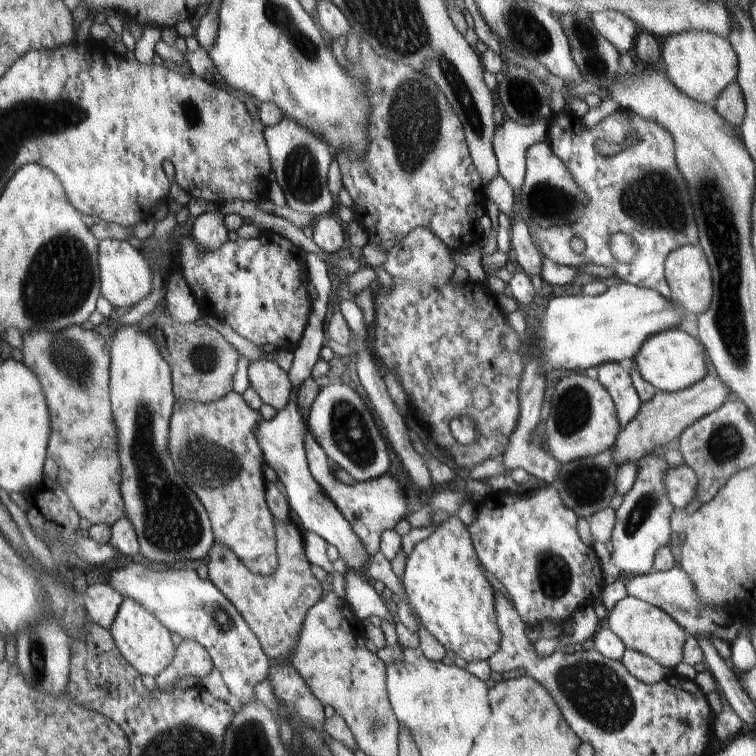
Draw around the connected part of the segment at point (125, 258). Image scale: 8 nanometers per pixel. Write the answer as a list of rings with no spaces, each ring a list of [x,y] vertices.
[[[107,239],[100,241],[97,247],[99,284],[101,295],[112,307],[134,307],[151,293],[152,270],[142,257],[140,250],[133,248],[128,241]]]

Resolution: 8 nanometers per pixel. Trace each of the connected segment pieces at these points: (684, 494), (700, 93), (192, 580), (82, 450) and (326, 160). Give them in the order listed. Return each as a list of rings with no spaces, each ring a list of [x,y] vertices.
[[[686,464],[677,468],[669,467],[663,475],[662,483],[673,508],[686,509],[695,498],[697,477]]]
[[[685,31],[668,36],[660,48],[665,74],[678,90],[695,102],[713,108],[718,96],[737,80],[738,58],[726,37],[710,31]]]
[[[126,560],[122,567],[116,566],[109,575],[110,581],[106,583],[124,599],[130,598],[137,601],[143,608],[148,609],[170,633],[177,633],[183,640],[197,641],[208,652],[213,666],[221,673],[230,693],[240,700],[241,705],[255,698],[254,686],[269,676],[273,660],[264,653],[258,638],[251,632],[241,613],[214,584],[211,584],[210,580],[200,579],[197,572],[191,568],[180,568],[180,570],[170,568],[158,572],[158,570]]]
[[[80,325],[54,333],[34,332],[23,340],[22,363],[36,376],[45,396],[50,424],[47,457],[56,464],[57,484],[80,519],[111,528],[125,513],[119,494],[117,431],[109,402],[110,346],[91,326]]]
[[[287,117],[275,126],[265,126],[264,135],[271,157],[271,168],[277,184],[282,188],[287,206],[314,218],[329,214],[334,200],[328,188],[327,173],[334,152],[321,139]]]

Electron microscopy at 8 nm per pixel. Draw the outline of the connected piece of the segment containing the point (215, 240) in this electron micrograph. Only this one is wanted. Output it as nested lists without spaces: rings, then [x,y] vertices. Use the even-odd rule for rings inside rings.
[[[219,208],[216,211],[199,215],[191,225],[191,236],[194,237],[194,241],[199,245],[199,249],[221,248],[222,244],[229,240],[228,234],[229,231],[224,225],[224,215],[219,212]]]

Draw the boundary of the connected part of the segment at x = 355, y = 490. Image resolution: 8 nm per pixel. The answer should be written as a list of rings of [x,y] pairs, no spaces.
[[[306,430],[304,436],[304,449],[307,464],[312,477],[320,484],[323,492],[332,500],[342,517],[349,523],[353,532],[363,543],[368,556],[375,555],[381,550],[381,535],[387,529],[394,529],[396,524],[407,518],[406,500],[400,482],[396,481],[390,474],[376,478],[364,483],[356,483],[354,486],[346,486],[334,476],[334,470],[328,464],[330,460],[326,457],[324,450],[315,442],[313,435]]]

